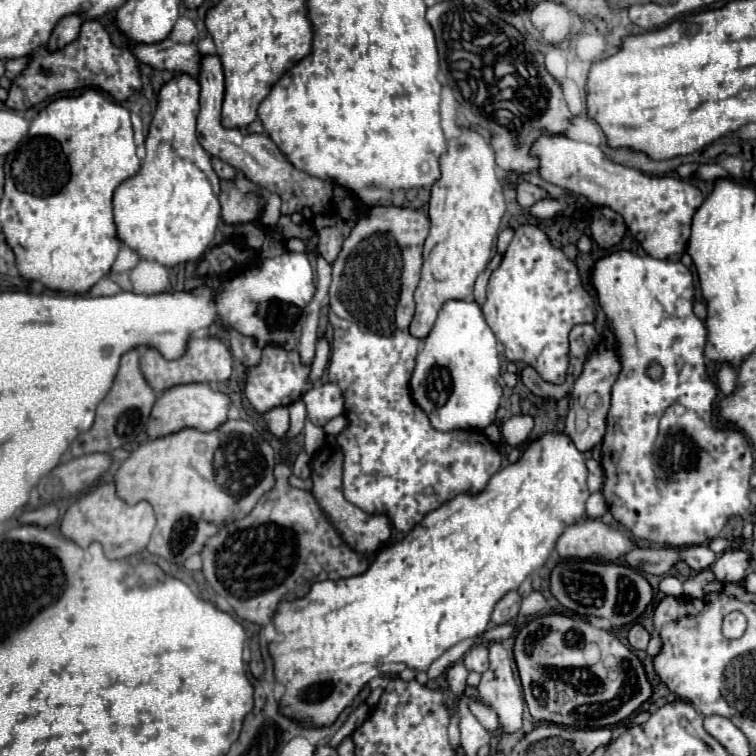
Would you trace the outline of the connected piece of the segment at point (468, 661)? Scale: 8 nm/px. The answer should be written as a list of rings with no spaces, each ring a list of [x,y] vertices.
[[[472,646],[464,658],[462,658],[464,666],[468,670],[474,670],[478,674],[482,674],[484,670],[488,670],[488,648],[486,646]]]

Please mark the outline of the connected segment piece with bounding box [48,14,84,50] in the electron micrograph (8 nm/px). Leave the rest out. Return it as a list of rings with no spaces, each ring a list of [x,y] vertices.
[[[68,14],[68,16],[60,18],[58,24],[54,26],[50,42],[48,42],[50,50],[56,50],[56,46],[66,46],[68,42],[72,42],[76,38],[76,34],[80,32],[82,22],[84,22],[84,18],[78,14]]]

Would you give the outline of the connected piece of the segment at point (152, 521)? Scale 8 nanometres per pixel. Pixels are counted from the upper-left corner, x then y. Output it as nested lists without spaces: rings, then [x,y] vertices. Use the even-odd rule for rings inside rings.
[[[106,482],[94,488],[92,492],[84,494],[74,502],[66,516],[62,518],[60,532],[64,538],[74,540],[78,546],[90,546],[92,542],[100,542],[104,546],[104,552],[108,558],[124,558],[136,552],[142,552],[150,540],[150,534],[156,526],[156,516],[150,506],[150,502],[142,500],[138,504],[126,504],[116,494],[116,484]]]

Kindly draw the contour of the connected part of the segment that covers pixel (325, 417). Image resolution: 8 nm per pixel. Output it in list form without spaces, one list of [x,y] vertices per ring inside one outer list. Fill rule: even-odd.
[[[320,384],[316,390],[304,394],[308,418],[316,426],[324,426],[328,420],[344,414],[344,396],[336,384]]]

